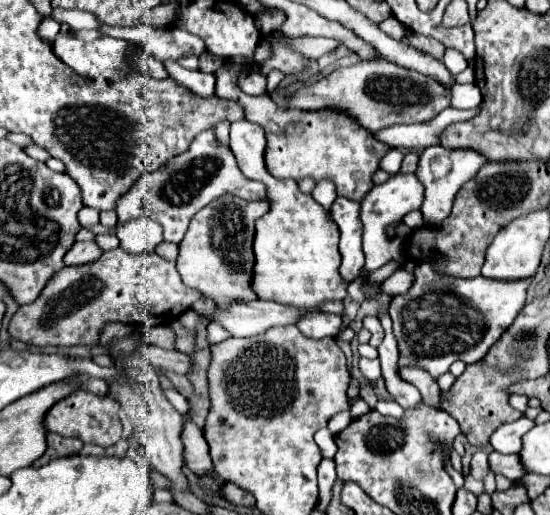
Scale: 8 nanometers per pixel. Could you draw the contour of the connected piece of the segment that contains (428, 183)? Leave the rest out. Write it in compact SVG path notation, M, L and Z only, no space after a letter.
M425 148L419 154L417 164L417 178L421 178L421 184L425 188L421 212L423 212L423 224L425 226L439 226L451 214L452 205L461 186L475 176L475 172L487 162L485 156L481 156L475 150L447 150L447 148Z

